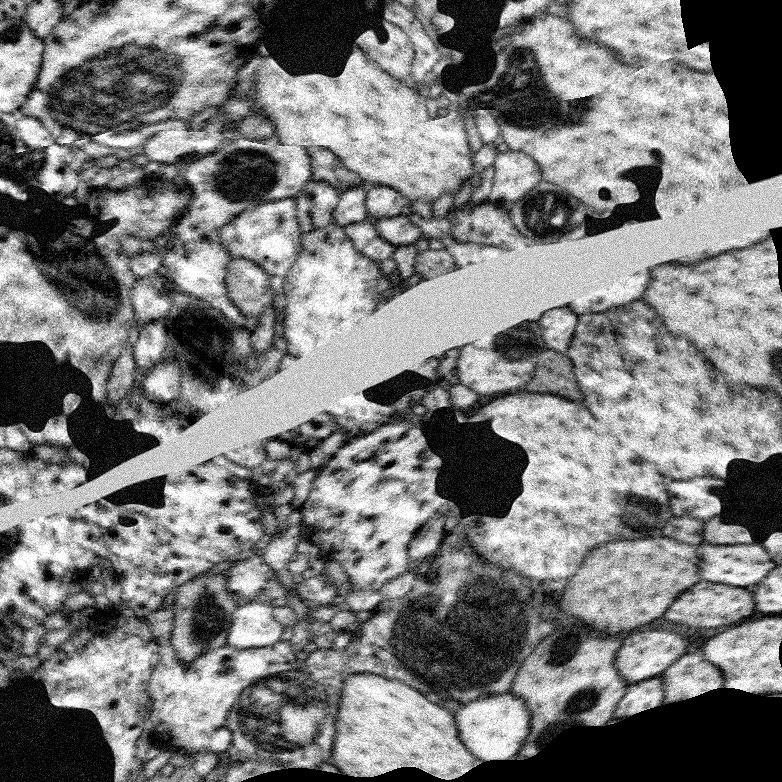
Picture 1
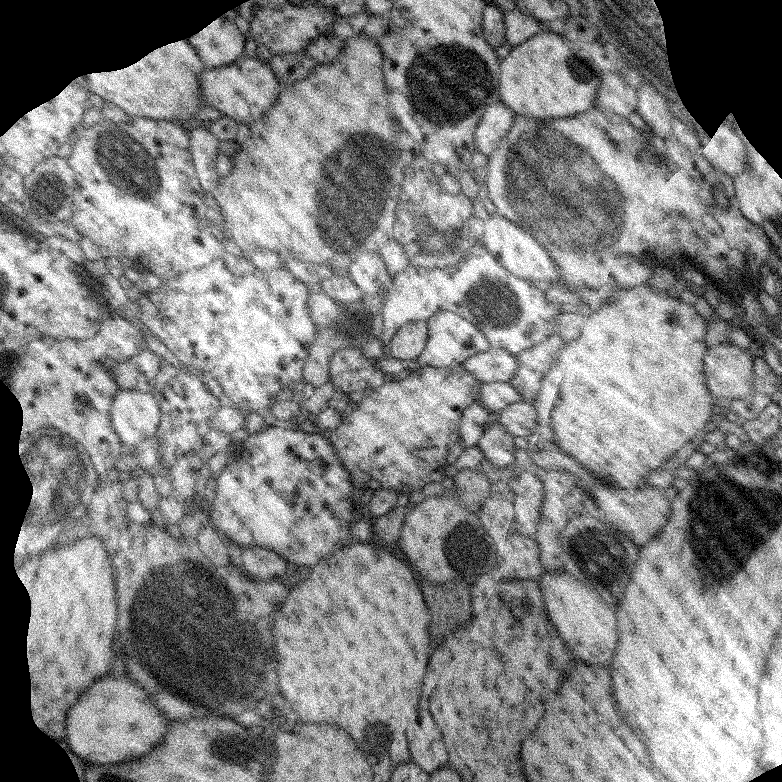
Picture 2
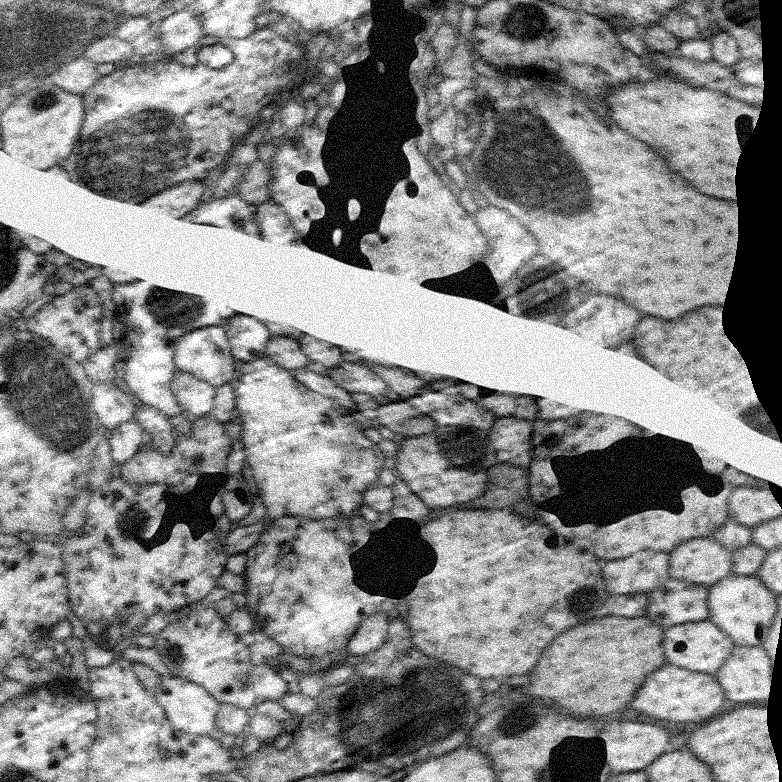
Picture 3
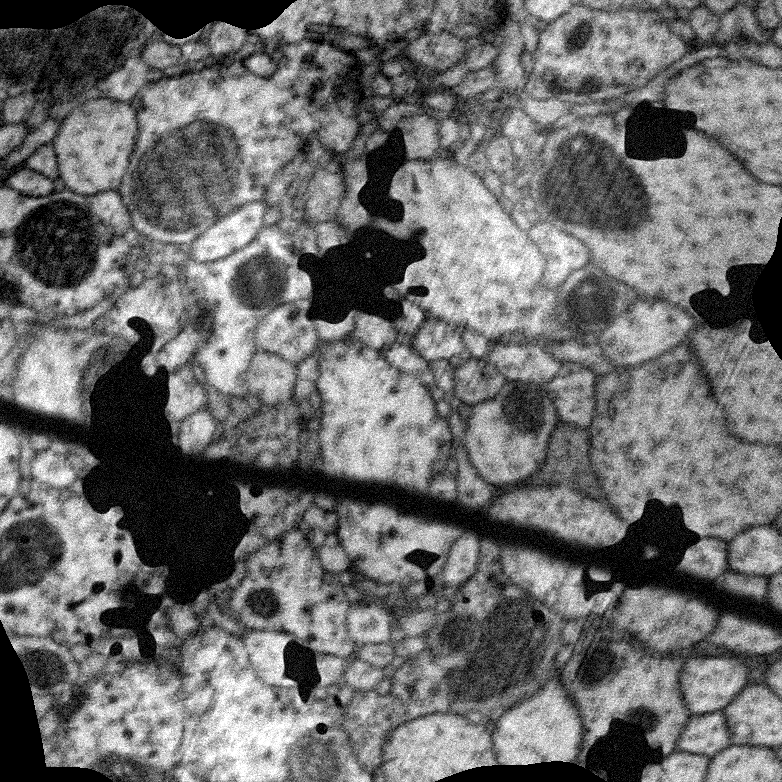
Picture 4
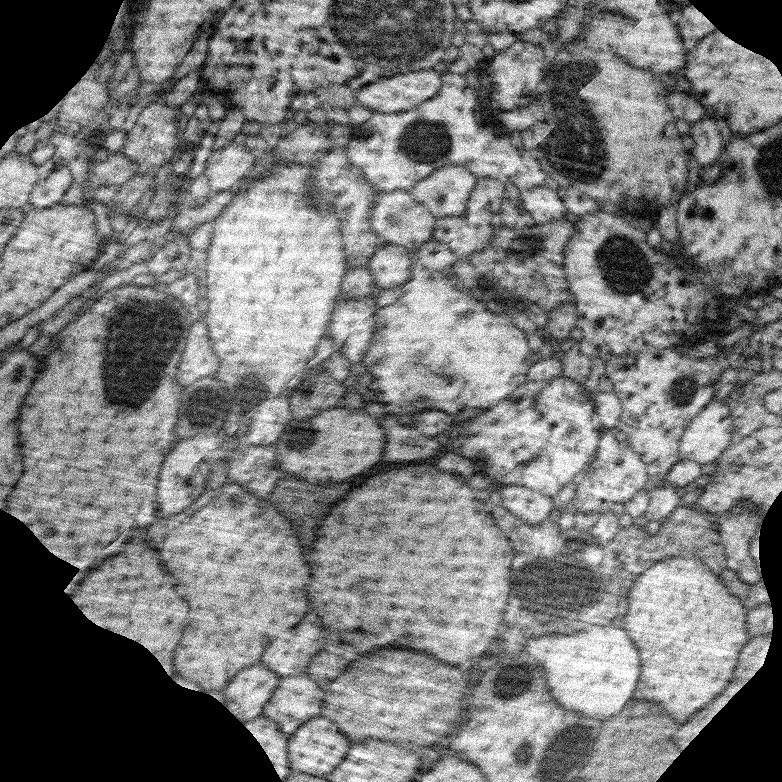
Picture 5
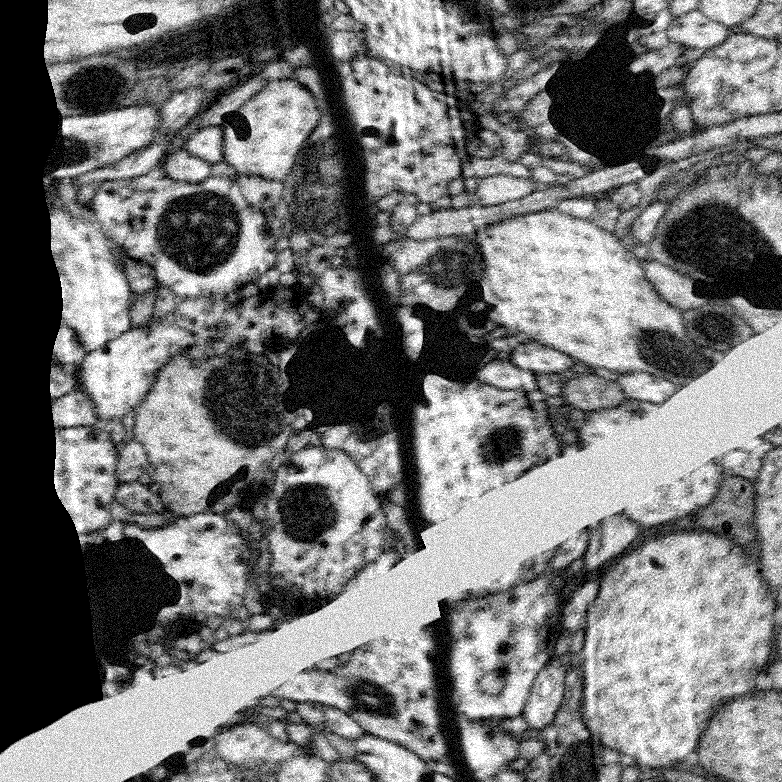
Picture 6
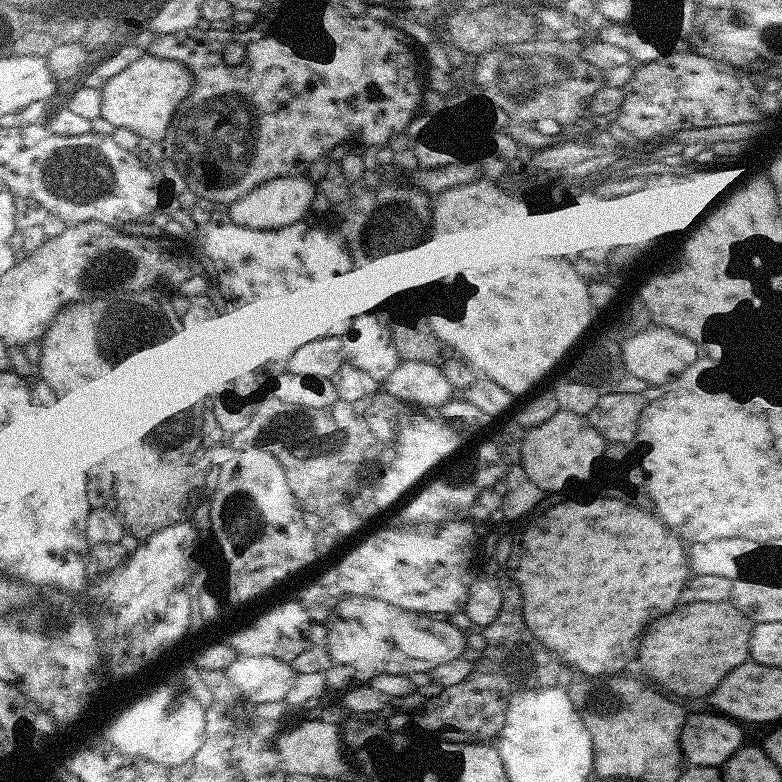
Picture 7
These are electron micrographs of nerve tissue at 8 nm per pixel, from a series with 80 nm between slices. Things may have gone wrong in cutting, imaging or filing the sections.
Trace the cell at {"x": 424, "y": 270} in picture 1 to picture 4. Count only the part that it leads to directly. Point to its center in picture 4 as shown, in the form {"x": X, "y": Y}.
{"x": 475, "y": 381}

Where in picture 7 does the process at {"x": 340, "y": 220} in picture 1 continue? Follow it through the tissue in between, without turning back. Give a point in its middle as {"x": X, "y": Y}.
{"x": 415, "y": 382}

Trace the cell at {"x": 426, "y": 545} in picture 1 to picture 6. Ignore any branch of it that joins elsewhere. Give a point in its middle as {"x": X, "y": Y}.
{"x": 546, "y": 696}

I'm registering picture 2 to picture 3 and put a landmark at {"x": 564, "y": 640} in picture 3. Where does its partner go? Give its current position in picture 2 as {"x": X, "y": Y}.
{"x": 343, "y": 743}

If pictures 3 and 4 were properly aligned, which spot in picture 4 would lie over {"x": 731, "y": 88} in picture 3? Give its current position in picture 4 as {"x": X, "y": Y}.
{"x": 768, "y": 55}

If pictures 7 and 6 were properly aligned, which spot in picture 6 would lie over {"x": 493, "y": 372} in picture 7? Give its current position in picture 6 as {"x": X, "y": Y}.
{"x": 551, "y": 340}

